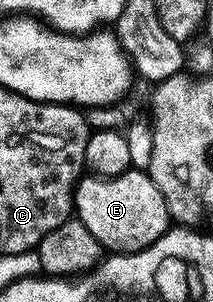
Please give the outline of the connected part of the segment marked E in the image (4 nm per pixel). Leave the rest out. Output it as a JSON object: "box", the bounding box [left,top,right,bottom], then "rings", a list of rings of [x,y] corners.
{"box":[74,169,170,253],"rings":[[[129,169],[111,177],[81,178],[76,185],[74,215],[108,253],[141,251],[170,230],[166,201],[144,169]]]}

